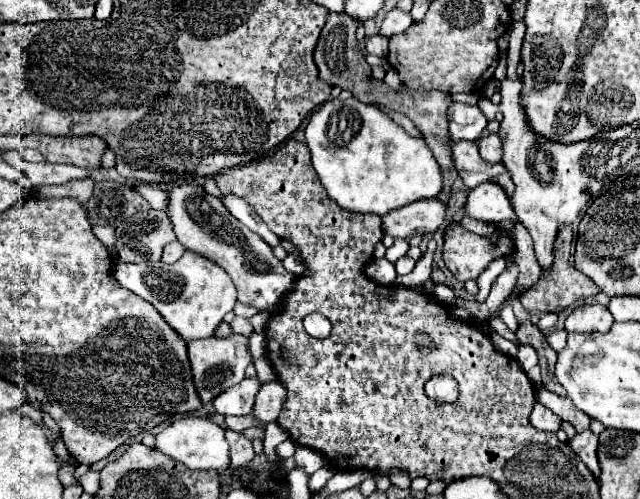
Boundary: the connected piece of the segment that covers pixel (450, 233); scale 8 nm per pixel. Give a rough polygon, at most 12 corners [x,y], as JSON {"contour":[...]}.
{"contour":[[451,225],[446,266],[463,283],[515,249],[499,229],[490,236]]}

